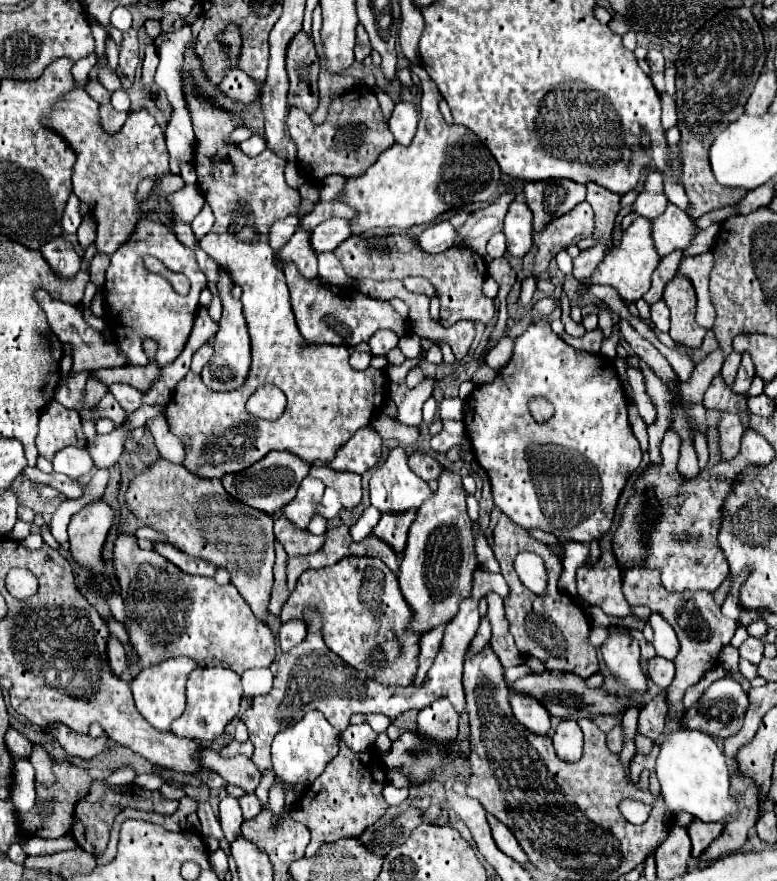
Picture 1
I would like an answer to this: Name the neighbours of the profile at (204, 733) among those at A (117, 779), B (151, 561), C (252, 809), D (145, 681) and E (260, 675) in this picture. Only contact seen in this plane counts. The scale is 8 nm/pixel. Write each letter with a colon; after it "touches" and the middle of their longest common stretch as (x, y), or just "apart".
A: apart
B: touches (220, 665)
C: apart
D: touches (185, 698)
E: touches (241, 684)

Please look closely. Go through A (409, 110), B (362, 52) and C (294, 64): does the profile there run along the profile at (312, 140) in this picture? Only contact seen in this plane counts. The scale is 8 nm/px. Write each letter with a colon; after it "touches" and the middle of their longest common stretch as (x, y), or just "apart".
A: touches (391, 131)
B: apart
C: touches (302, 109)

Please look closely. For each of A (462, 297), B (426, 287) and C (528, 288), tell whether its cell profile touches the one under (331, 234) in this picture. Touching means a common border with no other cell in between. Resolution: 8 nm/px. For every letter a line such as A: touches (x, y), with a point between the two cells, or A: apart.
A: touches (343, 241)
B: apart
C: apart

